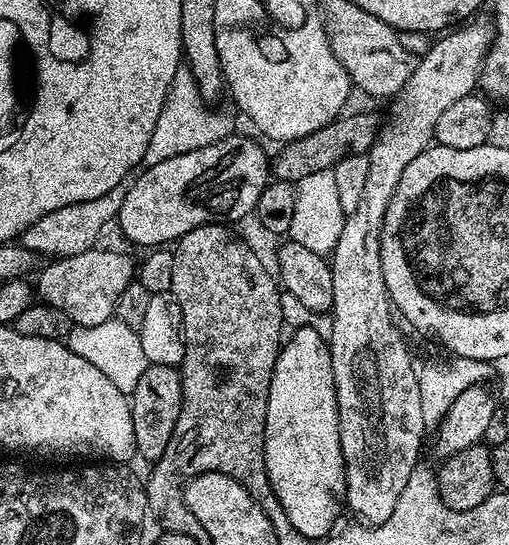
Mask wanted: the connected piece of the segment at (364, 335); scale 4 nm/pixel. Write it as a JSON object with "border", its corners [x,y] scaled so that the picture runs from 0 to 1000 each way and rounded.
{"border":[[[925,35],[916,42],[904,44],[900,51],[892,57],[896,61],[880,59],[876,64],[880,68],[864,66],[861,72],[864,75],[855,75],[847,83],[847,92],[841,94],[839,99],[829,106],[827,103],[821,106],[821,112],[815,117],[815,128],[811,130],[811,138],[804,141],[804,152],[796,152],[796,160],[790,167],[780,172],[780,176],[766,187],[768,193],[768,217],[754,220],[750,224],[749,235],[745,239],[745,246],[741,248],[741,255],[737,257],[737,266],[729,272],[727,281],[721,283],[721,290],[725,292],[725,330],[717,334],[717,352],[709,358],[709,372],[701,378],[701,387],[694,387],[692,391],[680,393],[678,404],[674,407],[674,422],[670,424],[670,439],[662,439],[662,453],[658,455],[658,462],[648,466],[646,484],[650,490],[650,503],[654,505],[654,556],[650,558],[650,565],[646,569],[650,580],[650,615],[646,620],[646,631],[650,635],[650,664],[654,666],[654,688],[658,690],[658,723],[662,725],[662,747],[666,749],[666,796],[670,798],[670,828],[674,829],[674,855],[678,857],[678,886],[682,888],[682,908],[678,914],[678,927],[684,936],[692,934],[694,939],[699,941],[703,954],[707,958],[719,960],[723,965],[731,963],[747,963],[749,960],[756,960],[756,952],[764,952],[764,945],[772,945],[772,930],[780,930],[780,916],[788,916],[788,901],[796,901],[796,886],[804,886],[804,872],[811,872],[811,864],[825,851],[823,846],[823,829],[831,824],[831,798],[835,798],[835,785],[829,776],[829,761],[827,761],[827,741],[825,741],[825,719],[821,716],[821,695],[817,692],[819,677],[813,670],[807,672],[807,648],[800,642],[800,633],[792,628],[792,618],[784,613],[784,604],[776,598],[776,589],[768,583],[768,574],[772,576],[772,561],[768,558],[768,543],[760,539],[760,514],[756,512],[756,505],[752,503],[752,492],[749,490],[749,424],[752,422],[752,411],[756,409],[756,402],[760,400],[760,389],[764,387],[764,372],[772,365],[772,358],[780,350],[780,336],[788,336],[788,328],[796,321],[796,306],[804,306],[804,299],[811,299],[811,292],[819,292],[819,284],[827,284],[829,281],[839,279],[843,268],[849,261],[855,259],[855,235],[859,233],[859,218],[866,218],[866,211],[888,189],[898,189],[898,182],[914,182],[916,178],[927,176],[935,169],[937,158],[941,156],[941,132],[949,128],[949,110],[957,106],[957,95],[965,90],[965,70],[969,66],[969,46],[963,37],[957,39],[933,39],[941,35]]]}

